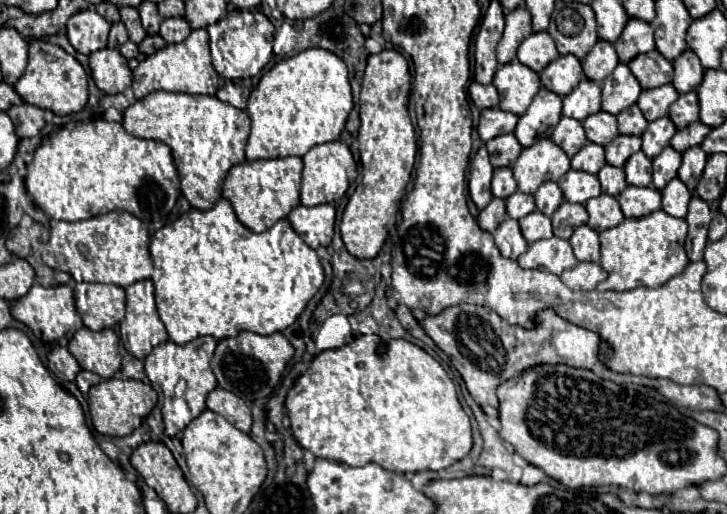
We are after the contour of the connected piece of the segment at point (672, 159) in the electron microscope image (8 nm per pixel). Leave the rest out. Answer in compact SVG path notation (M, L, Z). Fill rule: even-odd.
M666 147L658 157L652 159L652 173L654 173L654 187L662 189L668 181L672 181L676 177L676 171L682 163L682 155L672 149Z

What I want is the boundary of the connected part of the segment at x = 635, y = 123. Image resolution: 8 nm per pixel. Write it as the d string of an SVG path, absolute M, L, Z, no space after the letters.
M630 105L628 109L624 109L618 115L618 129L624 135L642 135L646 125L648 125L648 121L644 119L644 115L642 115L638 105Z

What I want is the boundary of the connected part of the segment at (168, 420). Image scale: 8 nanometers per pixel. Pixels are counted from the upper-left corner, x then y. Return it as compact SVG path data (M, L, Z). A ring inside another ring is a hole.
M198 337L182 347L172 343L172 341L166 341L166 343L160 343L158 347L154 347L152 353L144 359L144 369L146 369L148 379L152 383L158 383L162 387L162 393L164 393L162 417L164 417L166 433L170 437L176 437L180 431L184 431L184 427L206 409L208 393L218 387L216 377L210 369L210 359L214 355L216 343L218 341L214 337ZM180 381L186 383L186 391L184 391L182 399L174 399L174 391L176 391L176 385Z

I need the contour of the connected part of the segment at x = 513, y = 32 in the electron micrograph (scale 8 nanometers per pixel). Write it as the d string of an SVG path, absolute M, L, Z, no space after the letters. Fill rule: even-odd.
M516 7L506 13L506 29L498 43L498 63L508 63L516 57L516 49L532 33L530 13L526 7Z

